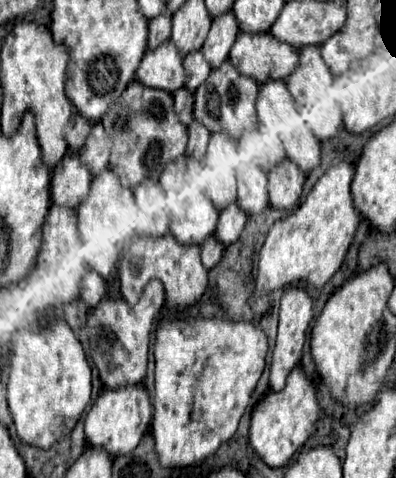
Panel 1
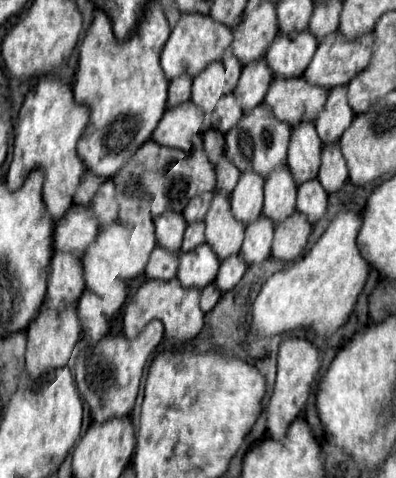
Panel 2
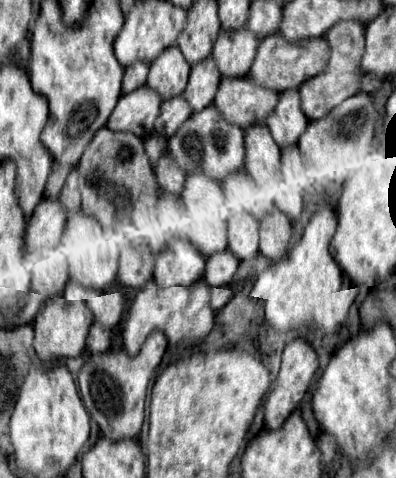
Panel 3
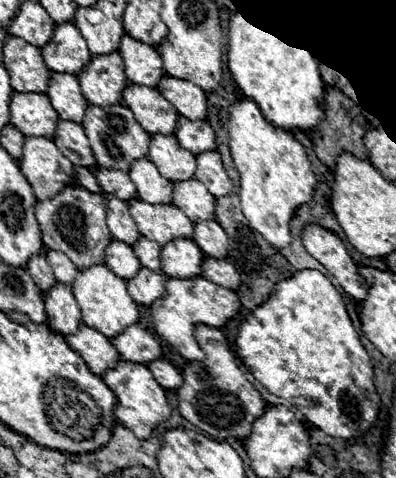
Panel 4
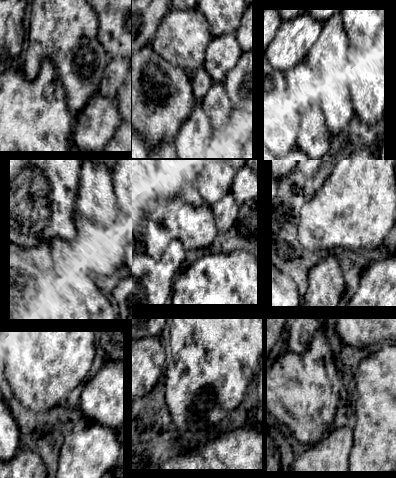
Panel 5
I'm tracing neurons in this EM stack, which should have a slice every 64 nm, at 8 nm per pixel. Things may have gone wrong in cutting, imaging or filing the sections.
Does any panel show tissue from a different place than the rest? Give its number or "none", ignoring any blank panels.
none

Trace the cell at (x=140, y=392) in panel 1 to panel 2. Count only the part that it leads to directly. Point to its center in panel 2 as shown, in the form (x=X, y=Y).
(x=104, y=452)

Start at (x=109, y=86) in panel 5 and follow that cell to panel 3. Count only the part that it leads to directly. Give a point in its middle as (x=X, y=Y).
(x=59, y=173)

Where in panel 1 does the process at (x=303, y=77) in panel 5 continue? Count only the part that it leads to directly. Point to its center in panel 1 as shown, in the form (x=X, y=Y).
(x=279, y=112)

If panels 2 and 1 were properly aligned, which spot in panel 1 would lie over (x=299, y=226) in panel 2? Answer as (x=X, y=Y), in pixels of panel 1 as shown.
(x=292, y=172)

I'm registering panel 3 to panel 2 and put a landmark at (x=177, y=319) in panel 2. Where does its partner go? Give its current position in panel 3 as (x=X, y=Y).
(x=182, y=326)

